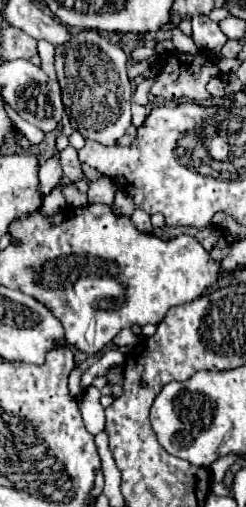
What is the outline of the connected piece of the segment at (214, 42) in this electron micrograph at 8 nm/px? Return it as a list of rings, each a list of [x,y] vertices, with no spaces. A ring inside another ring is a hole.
[[[194,16],[192,40],[198,46],[198,50],[206,54],[220,54],[222,46],[228,42],[228,36],[220,30],[218,22],[212,22],[208,16]]]

